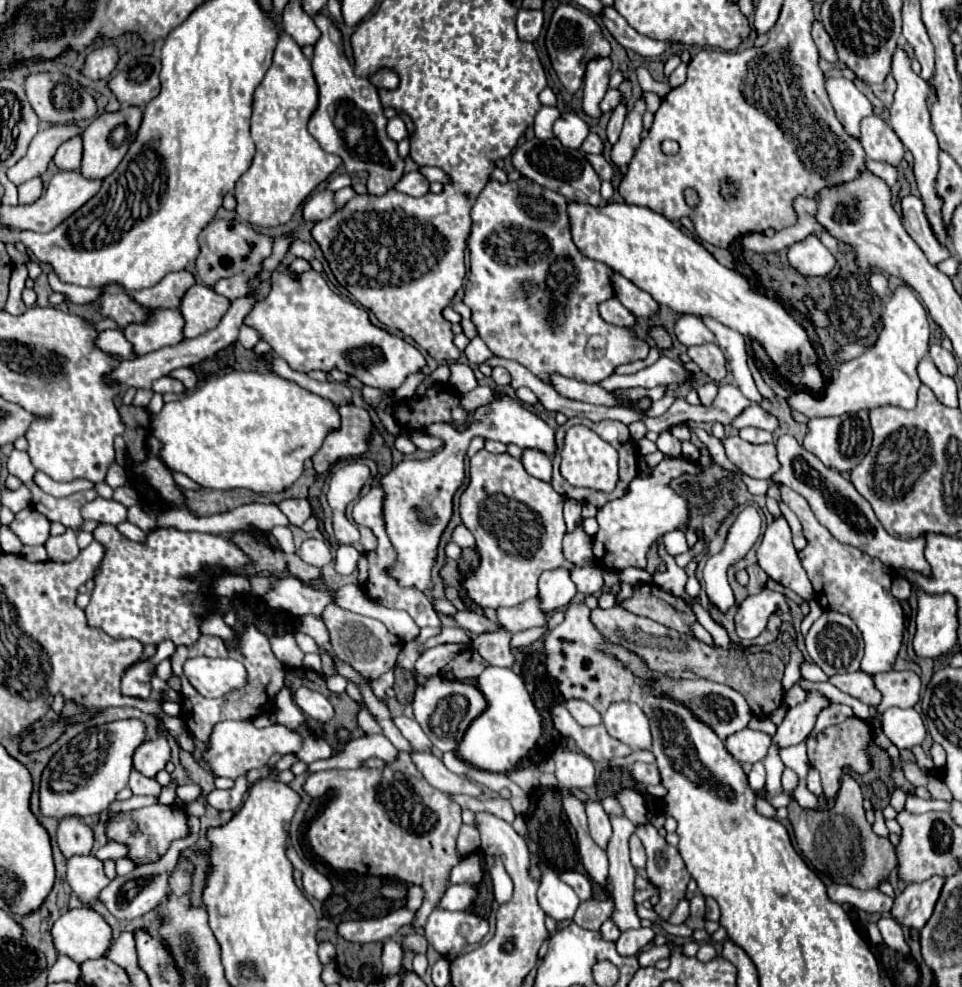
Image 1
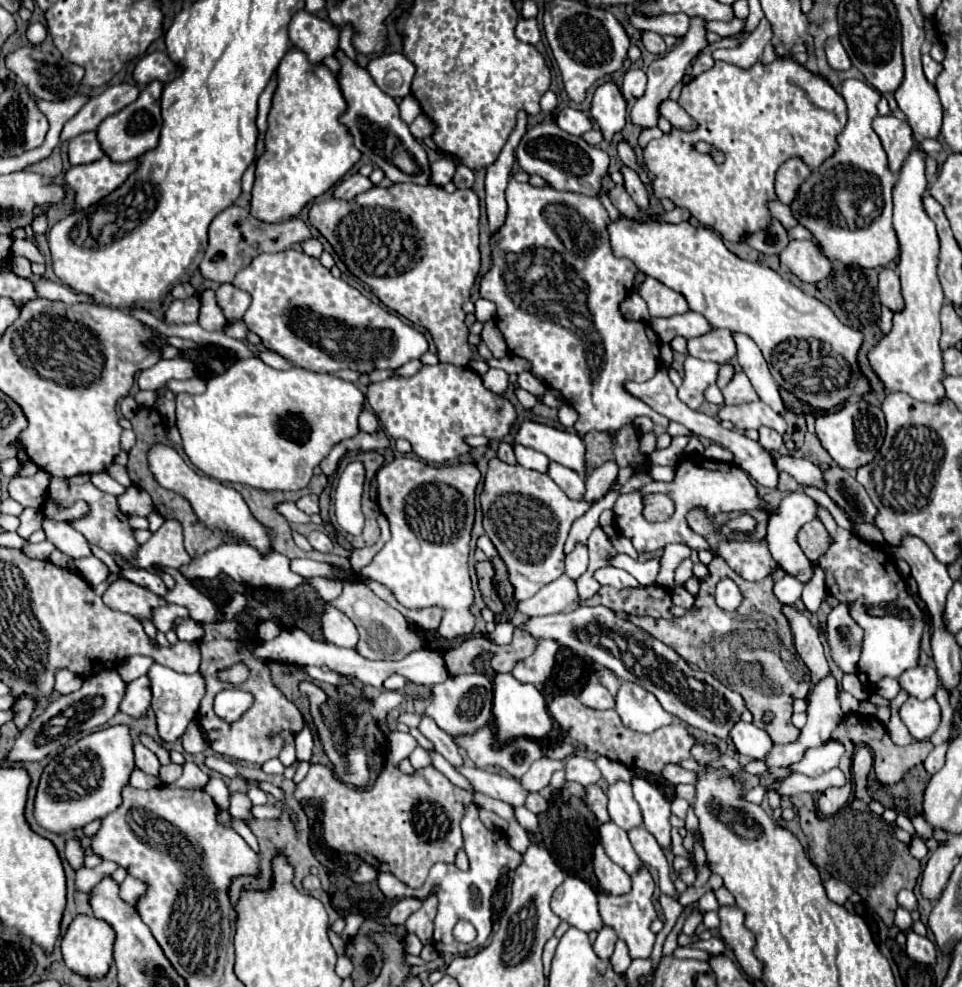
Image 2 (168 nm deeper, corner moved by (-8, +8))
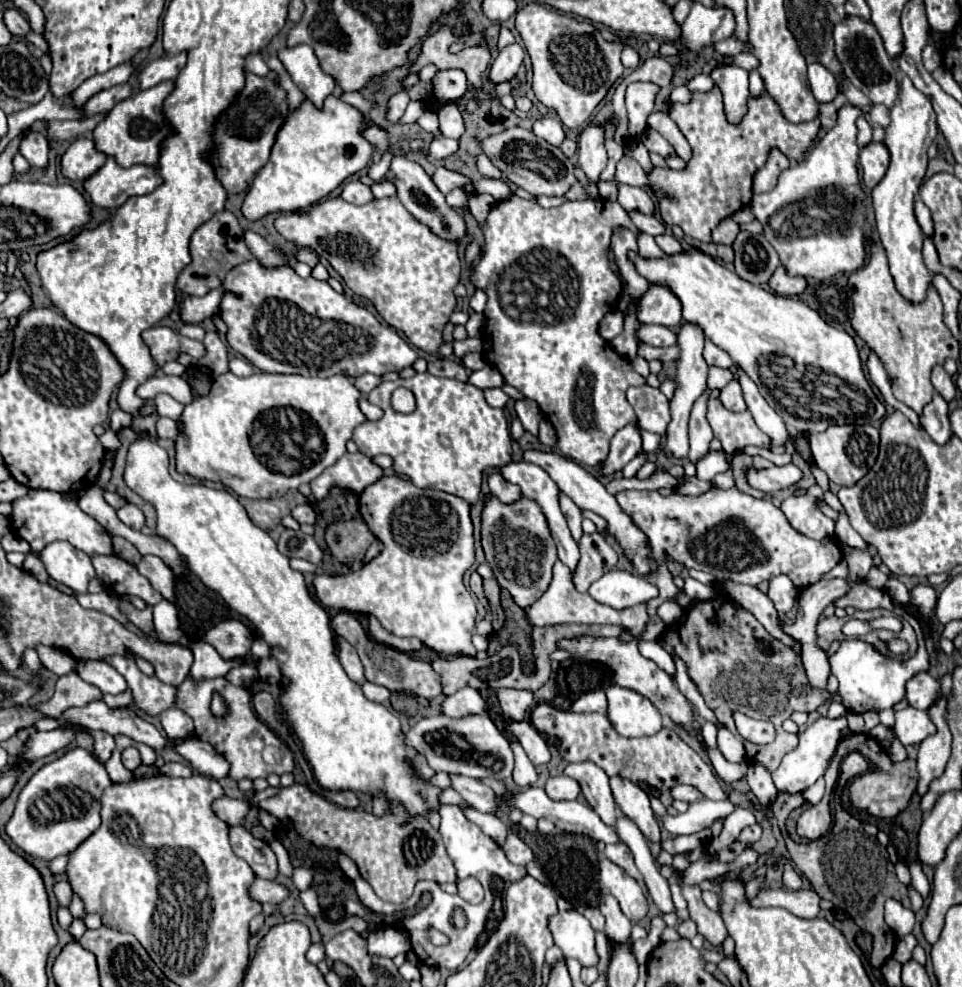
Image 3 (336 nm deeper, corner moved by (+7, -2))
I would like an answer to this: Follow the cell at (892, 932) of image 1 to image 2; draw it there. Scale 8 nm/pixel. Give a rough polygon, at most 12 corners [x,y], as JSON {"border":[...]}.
{"border":[[906,933],[906,953],[918,965],[936,965],[936,945]]}

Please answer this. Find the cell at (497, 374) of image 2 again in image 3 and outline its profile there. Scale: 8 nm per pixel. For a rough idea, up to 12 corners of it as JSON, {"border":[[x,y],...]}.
{"border":[[499,387],[483,389],[491,407],[503,407],[509,399]]}

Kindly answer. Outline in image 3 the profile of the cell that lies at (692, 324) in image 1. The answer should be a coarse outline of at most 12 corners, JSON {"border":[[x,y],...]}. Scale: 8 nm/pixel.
{"border":[[645,325],[637,337],[653,347],[677,345],[677,335],[663,325]]}

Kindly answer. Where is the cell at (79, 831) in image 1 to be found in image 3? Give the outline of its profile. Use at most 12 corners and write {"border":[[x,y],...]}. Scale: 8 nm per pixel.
{"border":[[67,881],[55,883],[59,905],[69,905],[71,885]]}

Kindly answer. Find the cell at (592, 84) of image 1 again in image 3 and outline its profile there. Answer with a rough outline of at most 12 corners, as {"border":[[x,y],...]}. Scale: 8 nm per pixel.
{"border":[[605,127],[579,135],[577,163],[591,181],[607,165]]}

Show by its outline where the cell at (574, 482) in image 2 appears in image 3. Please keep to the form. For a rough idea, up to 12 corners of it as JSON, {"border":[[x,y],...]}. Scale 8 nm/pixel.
{"border":[[561,493],[561,511],[575,541],[581,531],[581,509]]}

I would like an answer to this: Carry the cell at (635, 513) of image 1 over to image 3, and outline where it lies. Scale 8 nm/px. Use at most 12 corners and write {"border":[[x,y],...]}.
{"border":[[621,491],[667,557],[757,587],[817,583],[841,559],[739,491]]}

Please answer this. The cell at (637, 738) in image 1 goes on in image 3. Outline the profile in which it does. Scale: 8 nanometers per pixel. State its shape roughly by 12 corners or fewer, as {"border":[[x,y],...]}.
{"border":[[611,685],[607,717],[623,737],[661,729],[661,713],[635,691]]}

